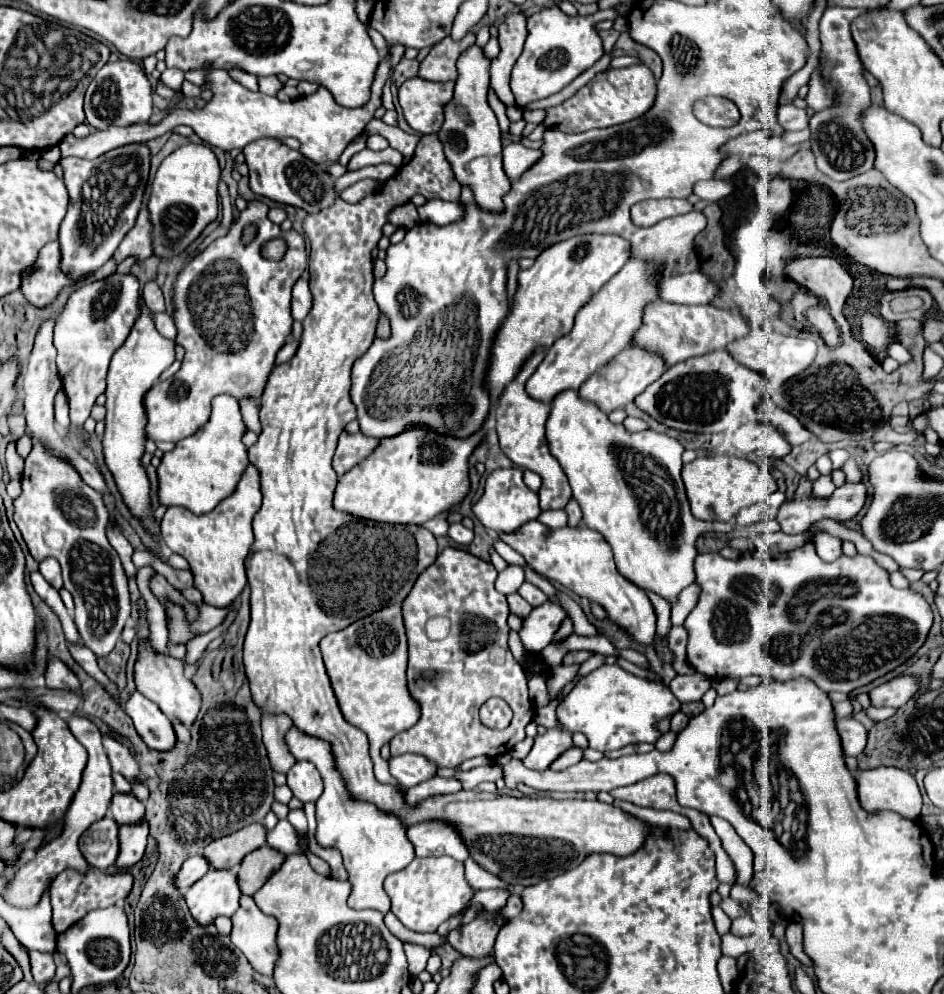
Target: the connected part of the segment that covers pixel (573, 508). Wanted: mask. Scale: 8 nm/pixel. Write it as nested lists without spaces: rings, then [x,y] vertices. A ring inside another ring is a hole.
[[[571,500],[567,506],[565,506],[565,512],[567,512],[567,516],[569,516],[569,520],[567,520],[567,526],[579,526],[581,524],[581,508],[579,508],[579,504],[575,502],[575,500]]]

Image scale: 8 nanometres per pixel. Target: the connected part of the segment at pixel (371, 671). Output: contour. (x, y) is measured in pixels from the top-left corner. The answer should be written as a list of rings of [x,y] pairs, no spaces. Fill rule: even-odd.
[[[387,606],[353,622],[341,632],[327,634],[319,646],[343,718],[363,730],[369,738],[369,754],[374,763],[375,777],[379,782],[397,784],[397,780],[391,778],[387,761],[381,758],[381,746],[419,720],[419,706],[411,698],[405,680],[407,638],[401,606]]]

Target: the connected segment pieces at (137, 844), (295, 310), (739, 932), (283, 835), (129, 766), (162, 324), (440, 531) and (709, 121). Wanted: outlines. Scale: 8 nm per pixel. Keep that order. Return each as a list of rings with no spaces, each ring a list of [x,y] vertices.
[[[147,822],[137,826],[119,826],[119,856],[117,868],[131,868],[143,858],[147,846]]]
[[[299,278],[293,286],[293,298],[291,298],[291,314],[293,320],[303,320],[311,308],[311,294],[305,278]]]
[[[741,916],[741,918],[733,920],[731,934],[735,934],[735,936],[751,936],[753,932],[755,932],[755,922],[749,916]]]
[[[279,820],[279,824],[271,832],[267,832],[267,844],[281,854],[301,852],[299,840],[295,836],[297,832],[293,830],[293,826],[287,820]]]
[[[103,736],[103,746],[107,750],[109,762],[113,772],[119,772],[121,776],[125,776],[131,784],[135,784],[135,780],[143,780],[139,764],[135,760],[135,756],[131,754],[131,750],[127,746],[123,746],[121,742],[117,742],[111,736]]]
[[[155,314],[155,322],[157,322],[157,330],[165,336],[165,338],[175,338],[175,322],[169,314]]]
[[[443,512],[435,518],[427,521],[423,526],[427,528],[435,537],[447,536],[449,523],[447,517],[449,512]]]
[[[707,96],[695,102],[695,110],[703,110],[703,124],[727,128],[740,119],[740,112],[733,102],[717,96]]]

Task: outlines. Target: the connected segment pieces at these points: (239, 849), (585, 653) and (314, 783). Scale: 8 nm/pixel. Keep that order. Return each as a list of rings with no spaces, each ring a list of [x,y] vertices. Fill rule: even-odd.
[[[251,824],[235,834],[213,840],[203,850],[203,856],[205,856],[205,860],[209,860],[211,868],[235,870],[249,852],[261,848],[263,844],[265,844],[263,824]]]
[[[588,650],[570,651],[565,655],[562,664],[566,666],[572,664],[582,664],[583,662],[588,660],[592,655],[593,652]]]
[[[301,760],[287,772],[287,786],[301,802],[315,802],[323,792],[323,780],[315,764]]]

